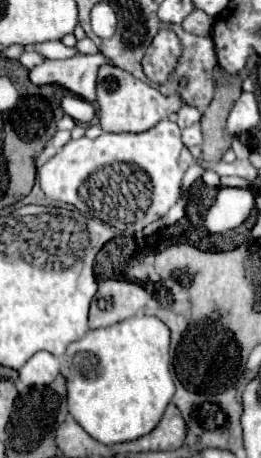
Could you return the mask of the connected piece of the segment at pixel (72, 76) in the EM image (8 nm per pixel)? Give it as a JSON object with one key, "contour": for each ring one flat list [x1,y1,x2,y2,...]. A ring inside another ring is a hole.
{"contour":[[97,53,97,55,75,55,65,61,53,61,47,59,45,63,31,69,29,77,35,85,47,85,55,83,61,85,75,95,95,101,95,83,97,83,97,71,101,65,109,65,111,61]]}

